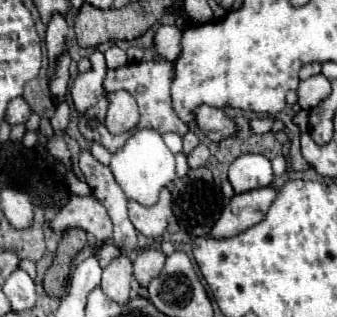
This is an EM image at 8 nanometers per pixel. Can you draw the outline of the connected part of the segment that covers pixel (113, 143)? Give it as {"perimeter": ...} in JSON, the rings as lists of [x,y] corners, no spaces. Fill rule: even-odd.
{"perimeter":[[[101,98],[95,106],[91,106],[81,118],[79,118],[79,132],[91,140],[91,142],[99,142],[103,144],[111,154],[117,152],[125,140],[129,138],[127,134],[121,134],[121,136],[113,136],[107,128],[105,128],[105,112],[107,112],[107,106],[109,106],[109,100],[107,98]]]}

